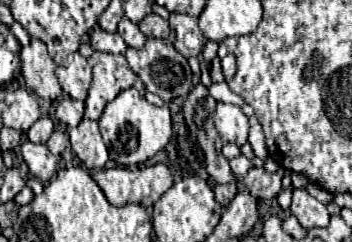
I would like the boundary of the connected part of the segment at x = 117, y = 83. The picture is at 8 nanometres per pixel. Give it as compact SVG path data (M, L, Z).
M94 51L92 55L92 85L88 91L86 99L86 119L98 121L104 107L116 99L116 95L124 89L136 87L138 93L144 97L146 87L138 79L136 73L130 71L124 55L112 55L112 53L102 53Z

